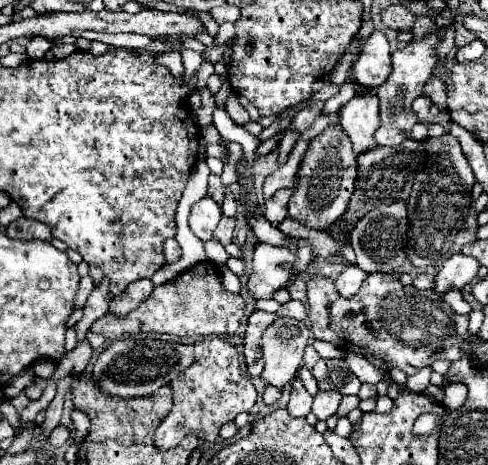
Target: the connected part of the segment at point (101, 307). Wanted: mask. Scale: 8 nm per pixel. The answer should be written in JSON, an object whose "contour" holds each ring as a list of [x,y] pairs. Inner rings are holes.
{"contour":[[[104,280],[100,286],[96,286],[84,306],[83,318],[74,326],[78,342],[86,338],[86,332],[90,330],[92,324],[101,317],[108,314],[108,304],[110,304],[110,292],[108,292],[108,280]]]}

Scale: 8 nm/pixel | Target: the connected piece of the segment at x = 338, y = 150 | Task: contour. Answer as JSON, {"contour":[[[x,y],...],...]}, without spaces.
{"contour":[[[328,126],[322,134],[312,138],[298,170],[298,184],[290,196],[288,216],[316,230],[326,230],[336,222],[350,204],[356,182],[356,154],[348,134],[338,126]]]}

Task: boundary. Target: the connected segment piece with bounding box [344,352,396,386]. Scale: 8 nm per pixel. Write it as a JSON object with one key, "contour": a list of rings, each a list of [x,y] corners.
{"contour":[[[346,352],[346,358],[344,358],[350,366],[350,370],[360,378],[360,382],[368,382],[368,384],[378,384],[378,382],[386,382],[388,386],[396,386],[396,382],[390,378],[388,372],[384,370],[378,370],[376,366],[372,366],[362,354],[356,354],[356,352]]]}

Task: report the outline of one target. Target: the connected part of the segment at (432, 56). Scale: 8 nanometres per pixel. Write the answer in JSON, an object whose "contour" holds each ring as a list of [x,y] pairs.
{"contour":[[[426,34],[420,40],[408,42],[406,48],[392,52],[392,74],[390,78],[376,88],[376,94],[380,98],[380,130],[376,132],[378,146],[398,146],[404,142],[410,134],[410,128],[416,124],[416,114],[410,112],[410,104],[414,98],[420,96],[426,80],[432,76],[432,70],[438,60],[438,44],[442,42],[440,34]]]}

